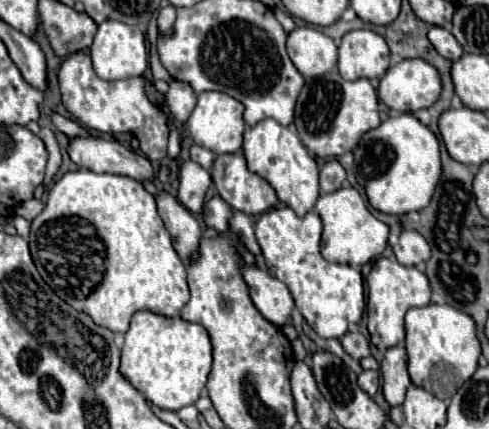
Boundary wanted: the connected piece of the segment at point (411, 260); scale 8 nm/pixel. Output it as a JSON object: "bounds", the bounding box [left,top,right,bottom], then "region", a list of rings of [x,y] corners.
{"bounds":[393,230,431,266],"region":[[[403,230],[399,236],[399,242],[393,246],[393,252],[403,266],[417,266],[419,262],[429,260],[431,248],[419,232]]]}

